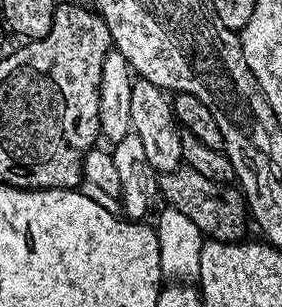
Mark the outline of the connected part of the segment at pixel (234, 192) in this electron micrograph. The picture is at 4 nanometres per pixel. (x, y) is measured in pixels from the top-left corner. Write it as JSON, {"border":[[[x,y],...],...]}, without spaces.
{"border":[[[182,165],[176,171],[167,171],[159,179],[159,195],[168,206],[179,209],[183,217],[191,217],[202,236],[218,239],[224,243],[235,243],[246,238],[245,219],[247,223],[247,208],[243,196],[236,186],[229,183],[216,183],[208,180],[202,173]]]}

